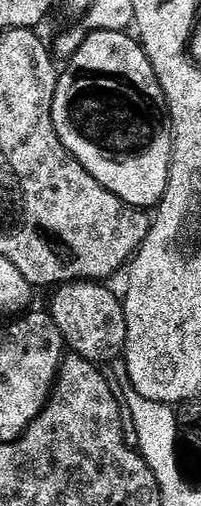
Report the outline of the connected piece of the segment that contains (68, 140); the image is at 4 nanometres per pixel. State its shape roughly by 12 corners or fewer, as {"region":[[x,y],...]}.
{"region":[[90,32],[59,73],[64,148],[121,202],[170,179],[166,97],[137,37]]}

